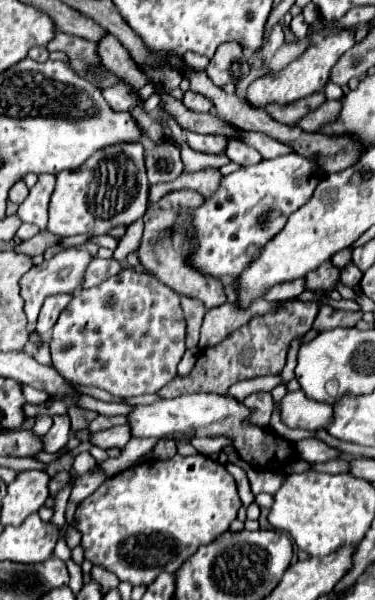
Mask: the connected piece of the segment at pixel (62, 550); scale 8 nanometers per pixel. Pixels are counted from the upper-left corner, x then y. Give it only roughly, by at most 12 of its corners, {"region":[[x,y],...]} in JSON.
{"region":[[66,533],[58,540],[53,556],[66,562],[71,550],[65,540]]}

